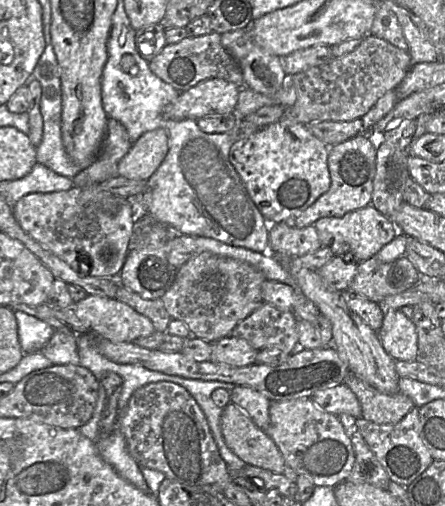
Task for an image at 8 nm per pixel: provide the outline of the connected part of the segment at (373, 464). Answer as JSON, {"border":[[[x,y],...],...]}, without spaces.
{"border":[[[343,413],[339,419],[355,453],[352,471],[346,480],[353,483],[367,483],[388,490],[390,477],[363,438],[357,425],[358,418]]]}

